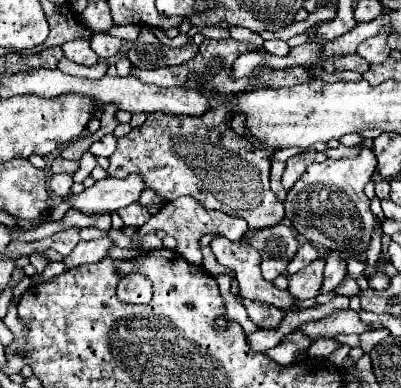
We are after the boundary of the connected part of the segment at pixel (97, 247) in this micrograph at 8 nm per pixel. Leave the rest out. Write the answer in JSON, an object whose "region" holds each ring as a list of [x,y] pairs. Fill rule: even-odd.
{"region":[[[103,236],[97,240],[79,241],[72,253],[64,258],[64,263],[68,269],[78,267],[83,264],[90,264],[103,260],[107,256],[107,250],[111,248],[111,238]]]}

